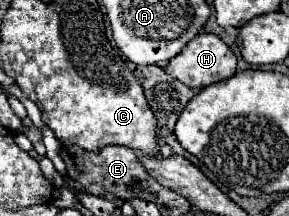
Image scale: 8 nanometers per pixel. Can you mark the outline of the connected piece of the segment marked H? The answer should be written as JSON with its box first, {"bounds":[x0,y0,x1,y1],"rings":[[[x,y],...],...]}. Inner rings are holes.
{"bounds":[166,32,236,90],"rings":[[[200,32],[198,38],[192,38],[192,42],[186,44],[186,50],[182,50],[182,54],[178,54],[178,58],[172,58],[168,62],[166,72],[170,76],[174,76],[176,80],[180,80],[182,84],[186,84],[188,88],[200,90],[214,82],[234,76],[236,74],[236,56],[216,34]]]}

